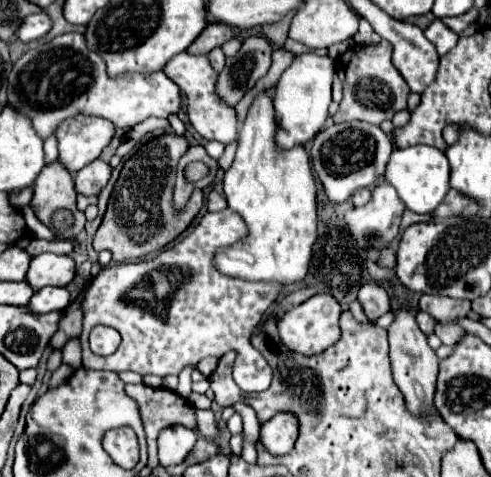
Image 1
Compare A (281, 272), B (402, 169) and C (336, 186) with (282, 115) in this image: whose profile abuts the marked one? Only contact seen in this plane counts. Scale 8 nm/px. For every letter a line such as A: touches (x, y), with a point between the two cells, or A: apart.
A: touches (276, 127)
B: apart
C: touches (318, 132)

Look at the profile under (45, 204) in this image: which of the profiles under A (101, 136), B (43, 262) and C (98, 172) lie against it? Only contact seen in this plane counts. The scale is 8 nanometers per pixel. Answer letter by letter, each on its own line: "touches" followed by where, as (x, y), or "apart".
A: touches (65, 166)
B: apart
C: touches (74, 183)

